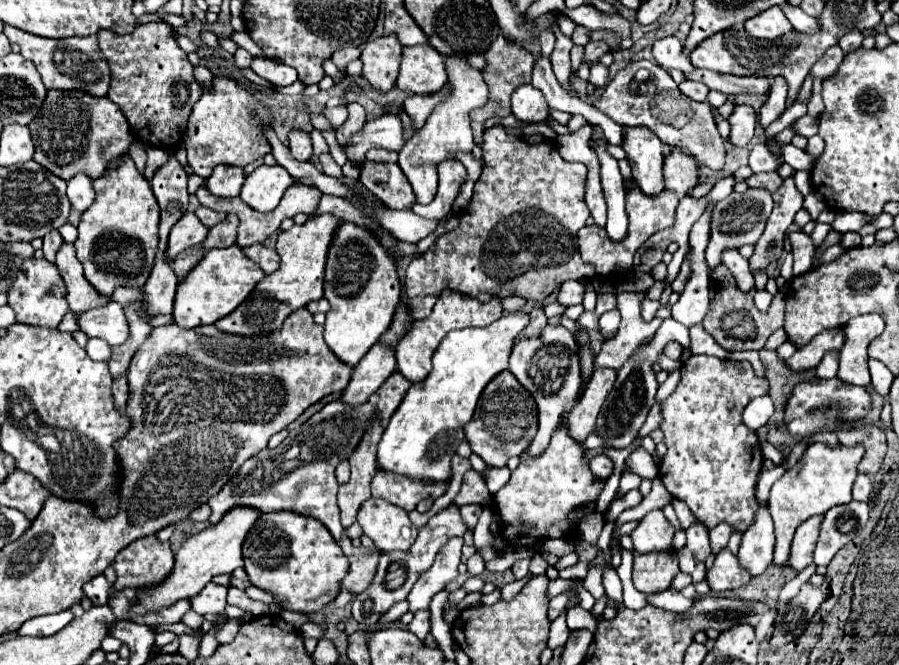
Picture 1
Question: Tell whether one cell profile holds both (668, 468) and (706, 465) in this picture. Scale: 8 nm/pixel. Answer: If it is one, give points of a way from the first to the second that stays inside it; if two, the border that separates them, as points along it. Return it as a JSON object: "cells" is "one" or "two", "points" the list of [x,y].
{"cells":"one","points":[[677,476]]}

